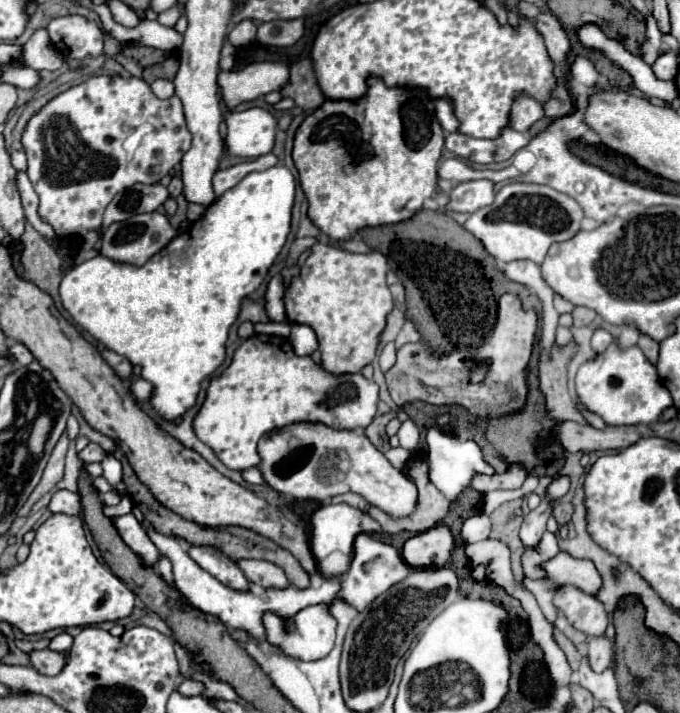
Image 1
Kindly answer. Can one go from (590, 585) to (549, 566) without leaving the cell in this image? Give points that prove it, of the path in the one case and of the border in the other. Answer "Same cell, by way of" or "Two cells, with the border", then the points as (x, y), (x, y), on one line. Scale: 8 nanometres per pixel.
Same cell, by way of (572, 572)

